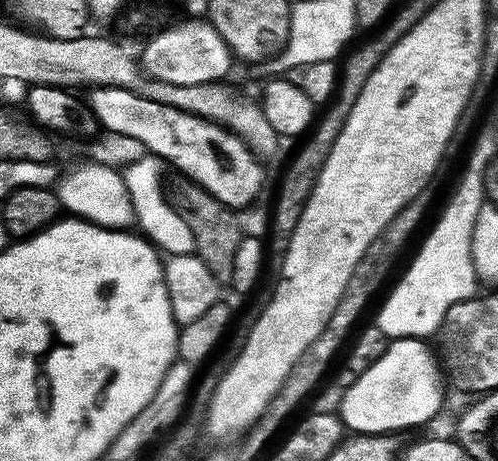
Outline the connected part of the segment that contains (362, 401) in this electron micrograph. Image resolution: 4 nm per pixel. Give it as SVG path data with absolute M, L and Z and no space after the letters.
M396 338L394 341L388 345L387 350L374 364L365 371L361 377L359 377L352 386L346 387L342 391L343 399L339 402L339 407L337 407L337 413L346 429L348 431L354 432L356 434L389 434L392 432L400 432L399 430L407 430L410 426L423 426L439 409L443 406L443 382L445 386L445 378L441 373L440 363L431 355L431 350L427 347L428 343L422 338Z

